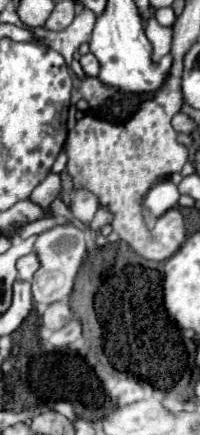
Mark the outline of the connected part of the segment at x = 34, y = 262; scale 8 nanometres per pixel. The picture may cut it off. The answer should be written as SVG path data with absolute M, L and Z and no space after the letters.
M30 253L30 255L20 257L16 267L18 267L18 275L20 275L22 281L32 281L34 273L36 273L38 267L40 267L40 259L38 259L36 253Z

